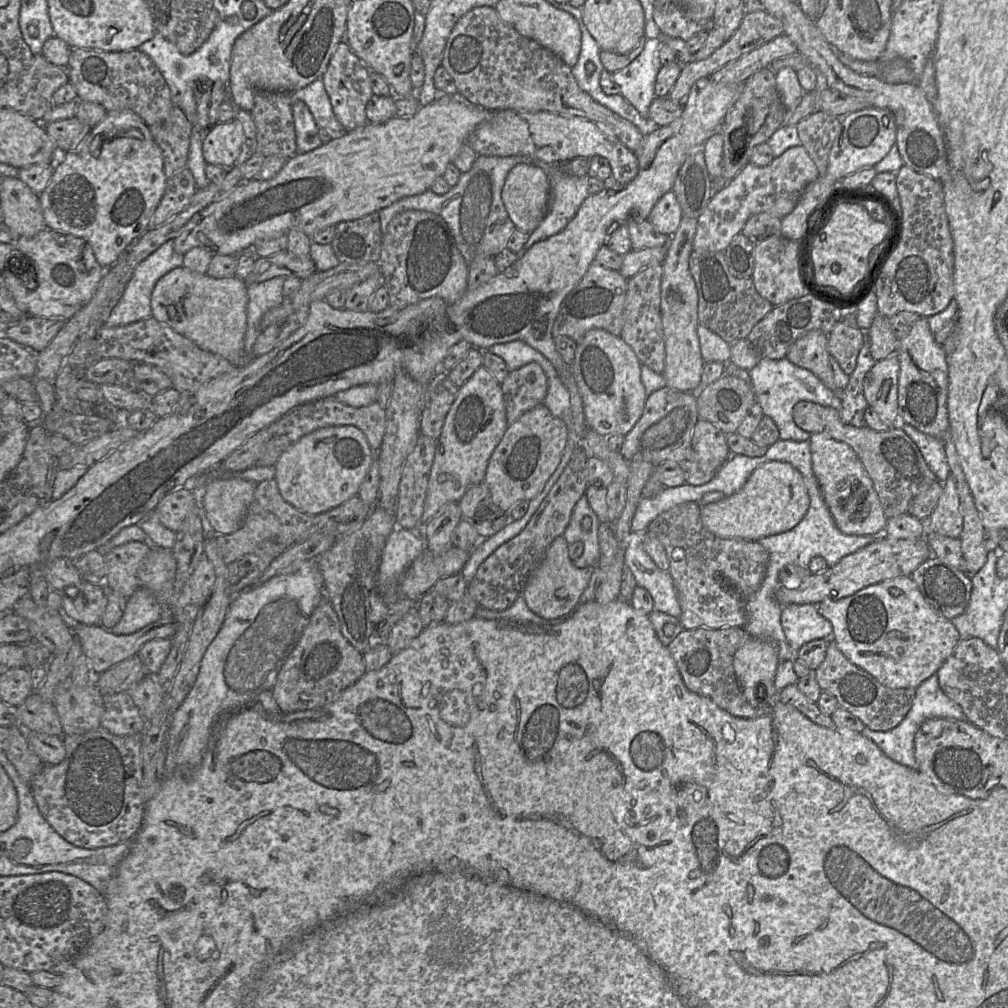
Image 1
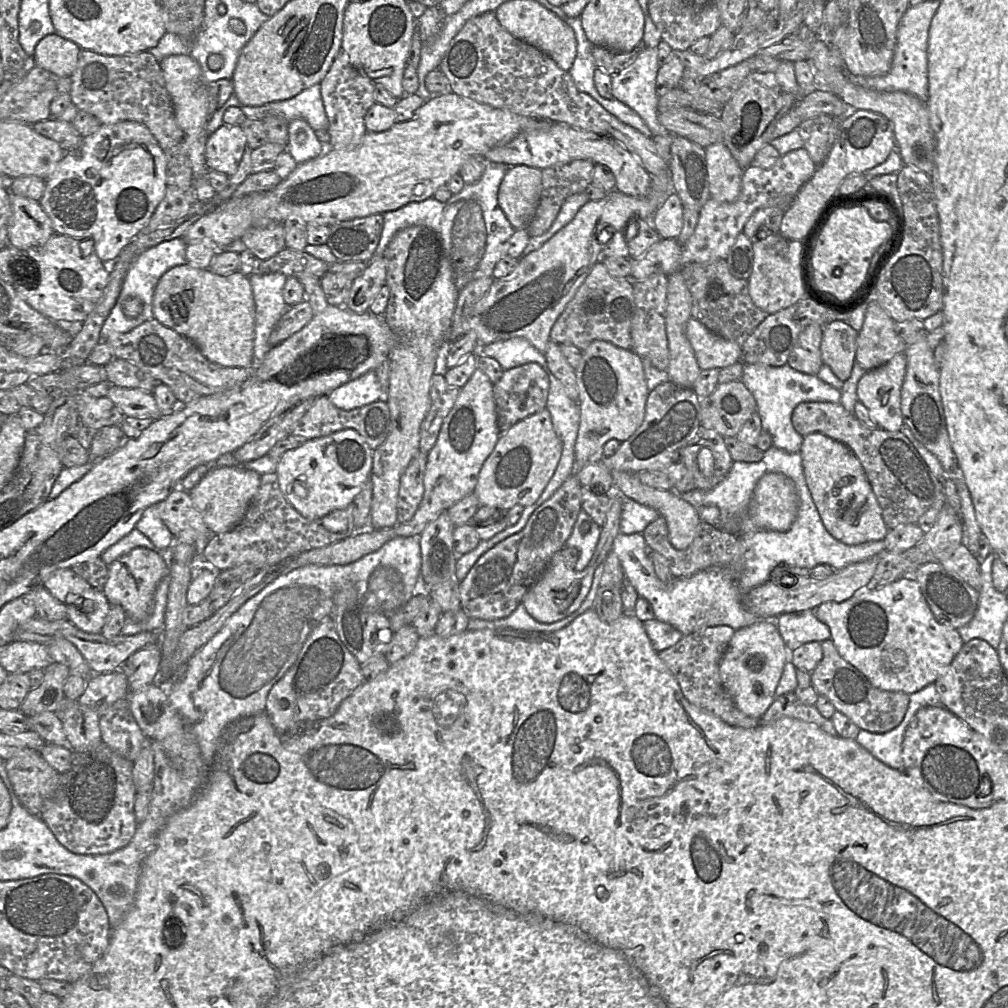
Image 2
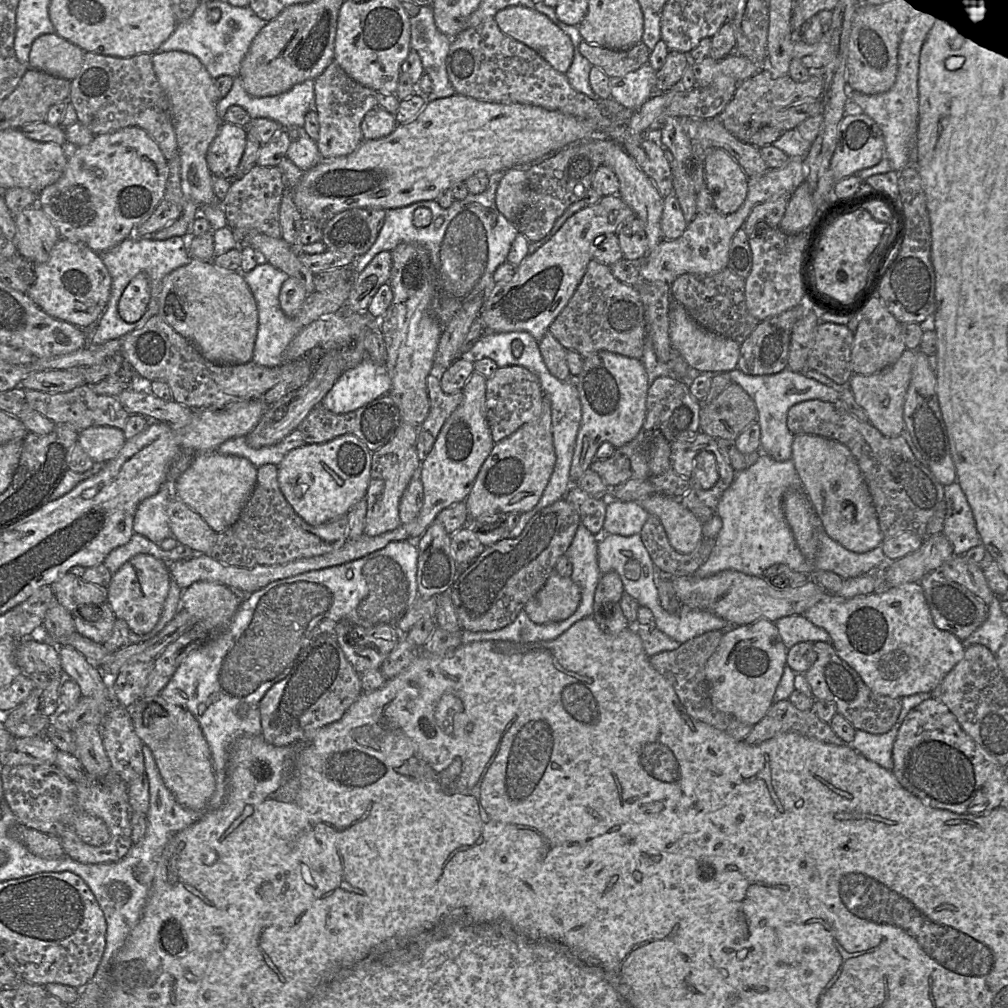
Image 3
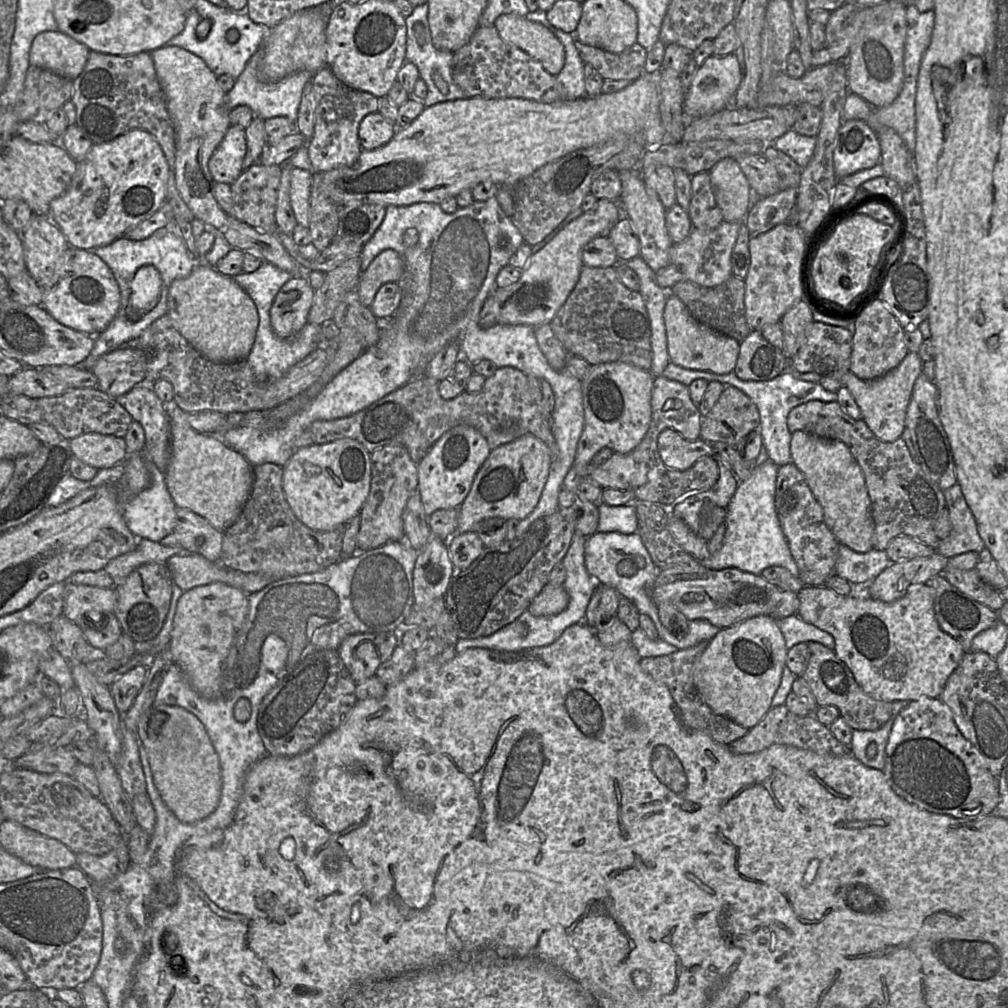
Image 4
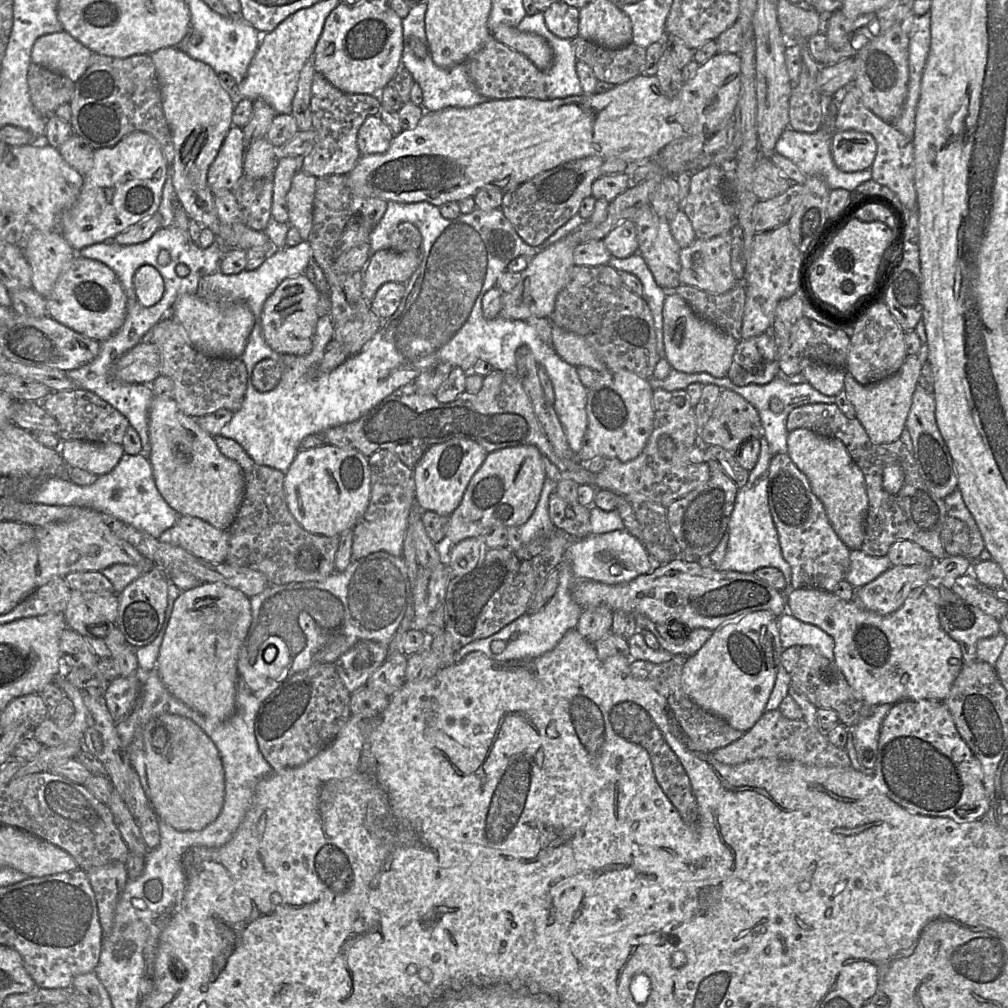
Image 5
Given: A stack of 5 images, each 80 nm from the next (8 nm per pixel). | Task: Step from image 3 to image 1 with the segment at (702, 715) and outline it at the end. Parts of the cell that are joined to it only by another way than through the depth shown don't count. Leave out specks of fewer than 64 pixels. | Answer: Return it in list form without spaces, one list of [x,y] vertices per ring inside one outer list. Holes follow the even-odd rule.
[[[743,627],[684,629],[667,648],[676,662],[685,687],[690,692],[709,699],[732,716],[754,719],[762,715],[770,705],[754,707],[748,702],[733,667],[736,651],[750,637]]]

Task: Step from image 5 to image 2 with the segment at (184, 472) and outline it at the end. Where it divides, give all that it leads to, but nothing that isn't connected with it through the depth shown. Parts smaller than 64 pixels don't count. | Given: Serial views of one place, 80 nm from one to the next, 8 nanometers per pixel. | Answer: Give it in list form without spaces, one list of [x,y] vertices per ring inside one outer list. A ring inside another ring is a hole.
[[[243,465],[212,466],[197,485],[189,491],[193,504],[202,514],[212,534],[229,532],[239,524],[259,489],[260,478],[260,474]]]

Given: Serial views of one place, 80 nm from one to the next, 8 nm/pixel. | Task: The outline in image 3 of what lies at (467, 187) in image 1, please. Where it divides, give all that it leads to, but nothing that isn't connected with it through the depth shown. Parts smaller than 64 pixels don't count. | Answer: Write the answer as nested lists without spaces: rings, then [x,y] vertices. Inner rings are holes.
[[[499,171],[488,175],[489,184],[484,192],[480,194],[469,193],[463,200],[454,200],[449,208],[442,208],[436,200],[424,200],[405,207],[386,209],[384,225],[375,243],[365,254],[357,257],[352,264],[356,273],[362,271],[378,253],[392,251],[400,243],[415,243],[425,247],[430,255],[434,272],[434,296],[431,302],[431,313],[444,328],[466,302],[481,292],[486,292],[487,298],[488,289],[494,283],[493,274],[499,265],[507,261],[511,245],[519,233],[516,224],[507,220],[496,206],[496,191],[504,174],[505,171]],[[419,208],[428,208],[432,213],[431,222],[427,226],[417,227],[413,223],[414,213]]]

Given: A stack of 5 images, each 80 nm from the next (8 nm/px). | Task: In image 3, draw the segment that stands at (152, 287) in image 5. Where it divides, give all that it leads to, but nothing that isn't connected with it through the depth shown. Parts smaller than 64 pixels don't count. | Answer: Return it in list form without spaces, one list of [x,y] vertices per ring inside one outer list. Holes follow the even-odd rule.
[[[137,274],[125,289],[118,303],[120,317],[127,323],[139,321],[147,310],[150,295],[147,275]]]

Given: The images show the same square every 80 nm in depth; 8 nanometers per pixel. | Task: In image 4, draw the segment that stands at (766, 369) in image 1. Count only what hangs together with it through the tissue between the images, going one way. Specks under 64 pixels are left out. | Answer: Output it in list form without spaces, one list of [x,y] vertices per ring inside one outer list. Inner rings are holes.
[[[669,363],[662,376],[669,380],[678,381],[689,386],[696,379],[705,379],[708,382],[718,381],[725,386],[734,386],[745,393],[757,406],[760,415],[759,430],[762,436],[762,446],[765,447],[769,460],[777,466],[792,462],[790,443],[792,433],[788,429],[787,419],[790,411],[808,401],[819,400],[823,402],[837,401],[837,393],[830,392],[819,383],[799,380],[794,377],[791,369],[768,381],[744,381],[734,372],[728,374],[715,374],[709,371],[691,370]]]

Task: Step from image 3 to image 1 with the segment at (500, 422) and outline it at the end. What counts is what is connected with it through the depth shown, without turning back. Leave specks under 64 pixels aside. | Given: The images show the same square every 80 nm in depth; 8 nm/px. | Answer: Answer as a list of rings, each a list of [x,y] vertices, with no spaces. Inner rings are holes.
[[[535,362],[509,372],[500,385],[508,426],[526,412],[543,404],[548,389],[545,372]]]

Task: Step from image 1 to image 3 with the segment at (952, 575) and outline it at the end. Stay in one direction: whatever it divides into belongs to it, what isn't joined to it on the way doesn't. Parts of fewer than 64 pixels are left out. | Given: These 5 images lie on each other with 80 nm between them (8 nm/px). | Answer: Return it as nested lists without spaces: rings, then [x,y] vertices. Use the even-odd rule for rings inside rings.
[[[940,570],[926,574],[919,582],[937,628],[950,632],[961,642],[976,631],[988,617],[988,606],[962,585],[947,579]]]

